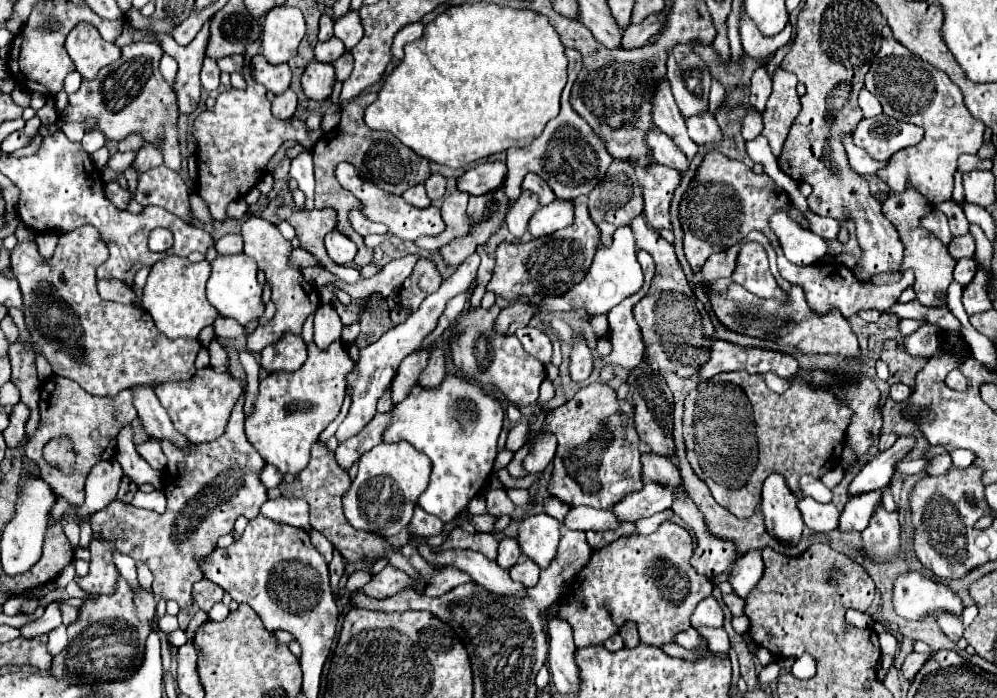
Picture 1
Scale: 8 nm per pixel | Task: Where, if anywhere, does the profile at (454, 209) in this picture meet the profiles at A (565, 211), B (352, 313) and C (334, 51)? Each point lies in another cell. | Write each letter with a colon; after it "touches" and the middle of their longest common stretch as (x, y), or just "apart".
A: apart
B: apart
C: apart

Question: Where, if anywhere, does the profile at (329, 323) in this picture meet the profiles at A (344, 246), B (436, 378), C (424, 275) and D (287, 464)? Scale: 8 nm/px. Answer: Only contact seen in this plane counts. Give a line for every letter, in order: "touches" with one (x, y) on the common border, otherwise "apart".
A: apart
B: apart
C: apart
D: touches (327, 346)

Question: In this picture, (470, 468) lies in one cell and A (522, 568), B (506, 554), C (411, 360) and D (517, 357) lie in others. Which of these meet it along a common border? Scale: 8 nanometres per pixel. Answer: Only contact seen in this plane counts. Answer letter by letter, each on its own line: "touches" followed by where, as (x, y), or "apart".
A: apart
B: apart
C: touches (407, 394)
D: touches (470, 380)

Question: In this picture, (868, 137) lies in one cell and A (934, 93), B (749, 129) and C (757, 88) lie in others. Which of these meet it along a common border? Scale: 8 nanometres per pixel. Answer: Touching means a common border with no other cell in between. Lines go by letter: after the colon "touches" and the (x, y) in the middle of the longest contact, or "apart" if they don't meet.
A: touches (905, 122)
B: apart
C: apart

